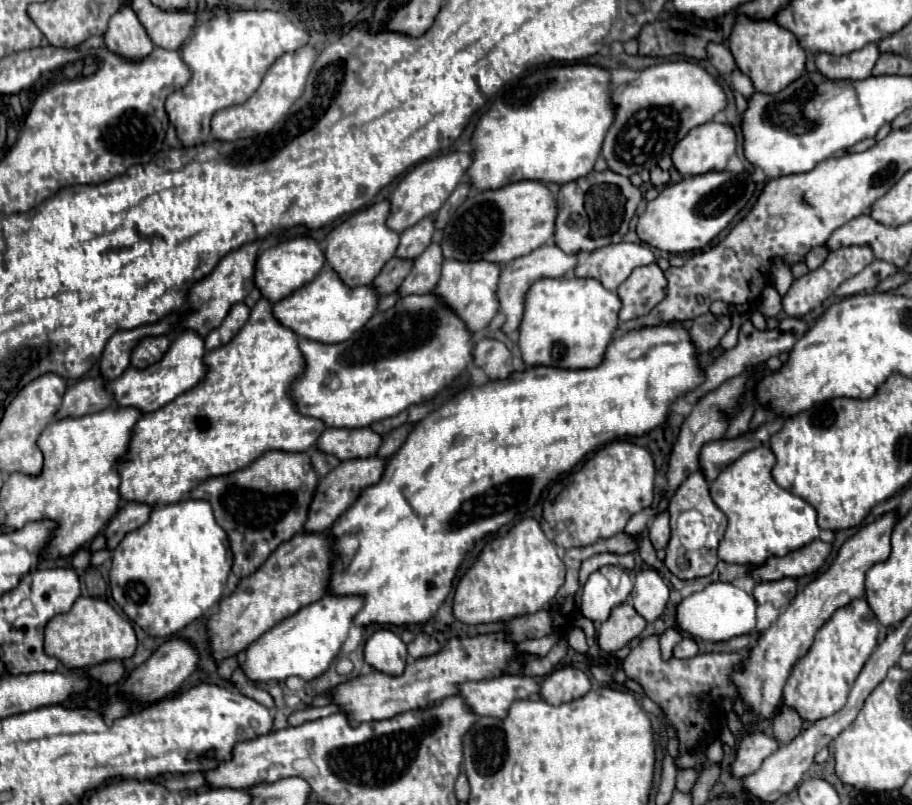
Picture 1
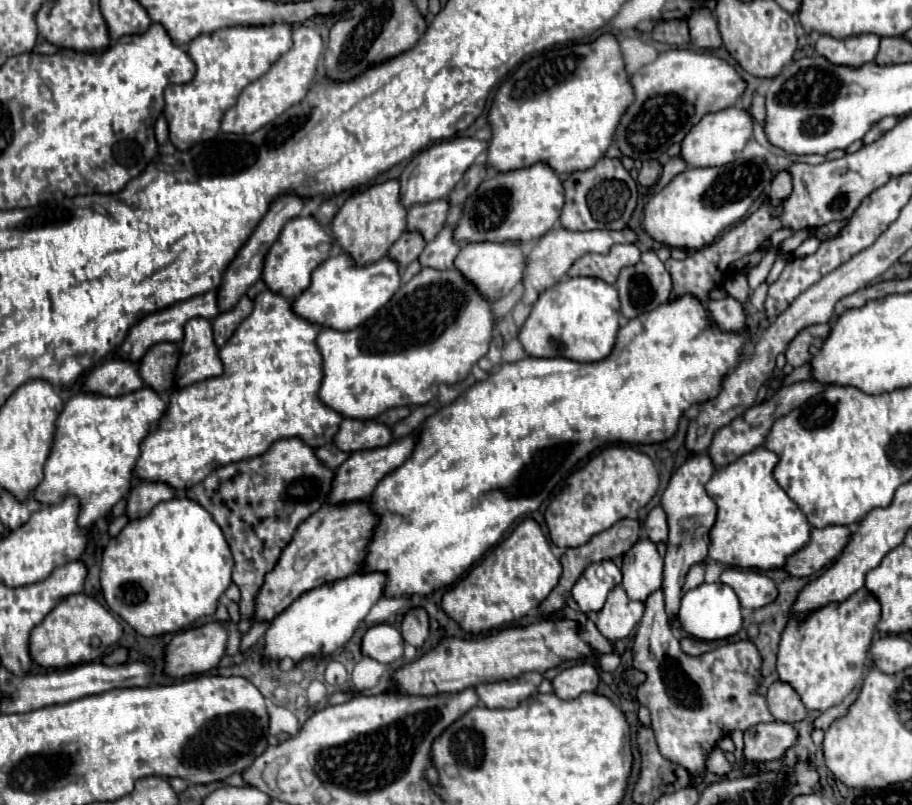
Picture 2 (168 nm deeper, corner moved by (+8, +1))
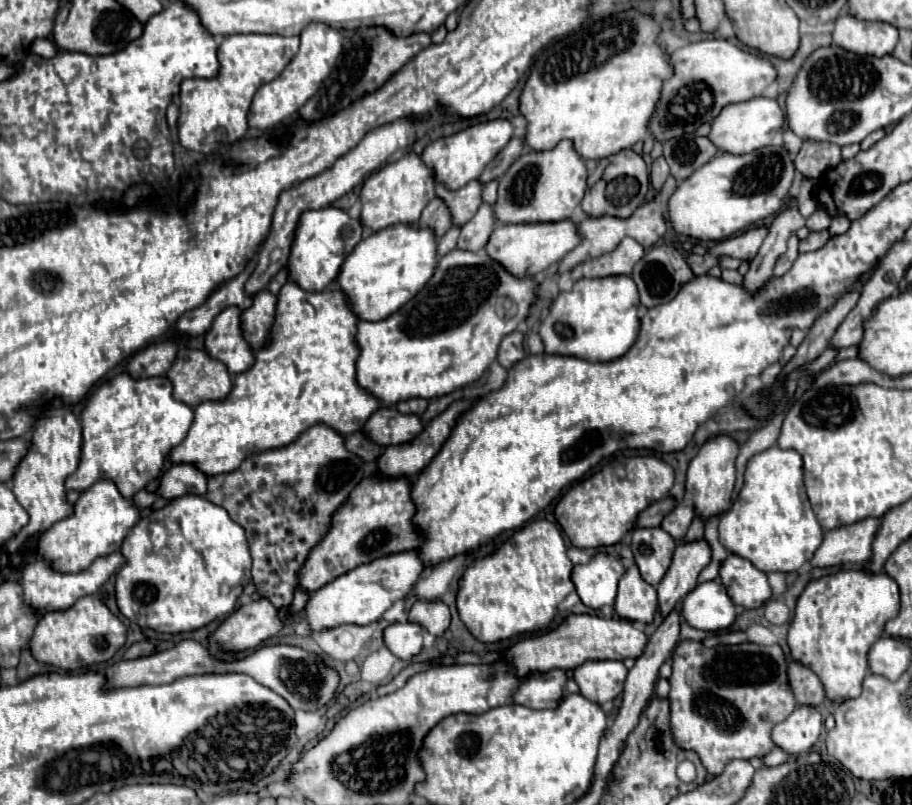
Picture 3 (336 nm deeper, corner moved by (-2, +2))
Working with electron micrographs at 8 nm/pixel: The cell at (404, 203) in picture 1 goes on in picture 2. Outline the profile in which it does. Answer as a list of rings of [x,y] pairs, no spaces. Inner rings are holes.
[[[458,136],[448,142],[438,142],[432,144],[430,148],[424,148],[412,158],[412,162],[400,174],[402,204],[408,208],[412,206],[412,202],[432,202],[432,200],[446,198],[460,182],[464,172],[484,154],[484,150],[488,150],[488,142],[470,136]]]

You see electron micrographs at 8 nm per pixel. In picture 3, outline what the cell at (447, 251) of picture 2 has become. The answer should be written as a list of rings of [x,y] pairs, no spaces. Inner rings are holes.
[[[482,203],[478,213],[462,227],[456,249],[474,249],[474,253],[482,251],[490,233],[494,229],[494,213],[492,205]]]

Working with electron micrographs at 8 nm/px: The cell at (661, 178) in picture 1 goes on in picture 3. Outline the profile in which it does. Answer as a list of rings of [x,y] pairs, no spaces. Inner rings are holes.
[[[658,157],[656,161],[652,161],[652,169],[650,169],[652,187],[654,187],[656,191],[660,191],[662,185],[664,185],[664,181],[666,181],[666,177],[668,177],[668,165],[666,165],[664,157]]]

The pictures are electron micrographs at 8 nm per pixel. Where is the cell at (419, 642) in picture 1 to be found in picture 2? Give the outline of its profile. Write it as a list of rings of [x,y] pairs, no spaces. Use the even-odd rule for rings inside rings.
[[[410,608],[402,620],[400,632],[408,644],[420,648],[424,644],[424,640],[428,638],[428,632],[430,632],[428,612],[424,608]]]

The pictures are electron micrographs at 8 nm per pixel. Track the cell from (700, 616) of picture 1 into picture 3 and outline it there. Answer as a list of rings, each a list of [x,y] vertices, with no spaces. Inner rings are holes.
[[[708,581],[684,597],[682,617],[694,629],[718,633],[736,621],[736,605],[720,581]]]

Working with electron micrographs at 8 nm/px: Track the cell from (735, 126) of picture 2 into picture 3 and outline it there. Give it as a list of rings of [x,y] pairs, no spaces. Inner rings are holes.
[[[754,97],[750,101],[726,105],[722,113],[712,121],[710,127],[710,141],[718,145],[718,151],[742,155],[742,153],[752,153],[756,149],[762,149],[772,143],[772,137],[782,129],[784,125],[784,113],[778,105],[776,99],[764,99],[764,97]]]

